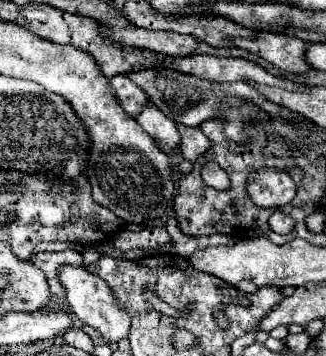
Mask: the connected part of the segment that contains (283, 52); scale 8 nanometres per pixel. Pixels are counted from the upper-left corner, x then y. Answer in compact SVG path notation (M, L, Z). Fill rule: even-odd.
M258 32L254 38L230 38L230 46L244 48L268 60L286 74L306 74L310 70L310 66L304 62L304 50L308 44L286 34Z

